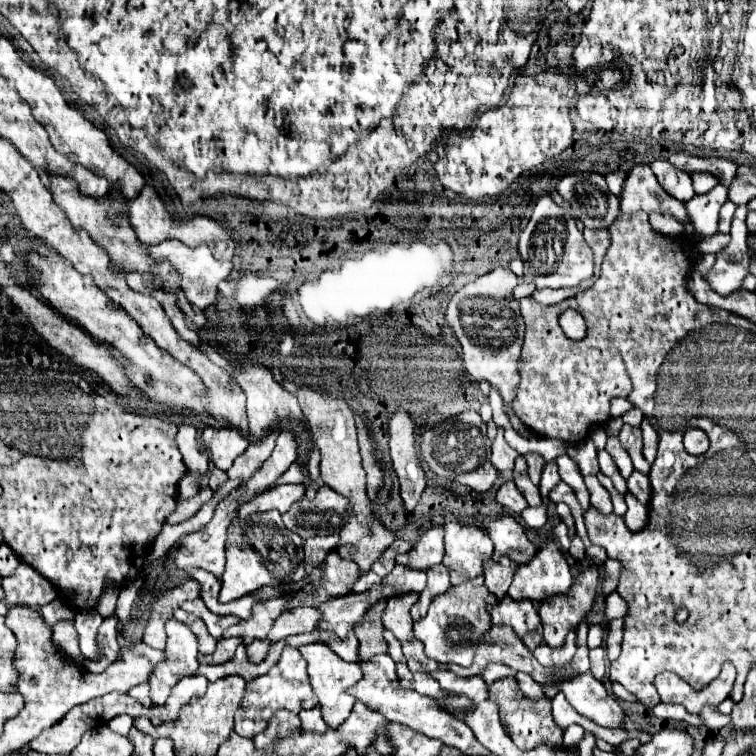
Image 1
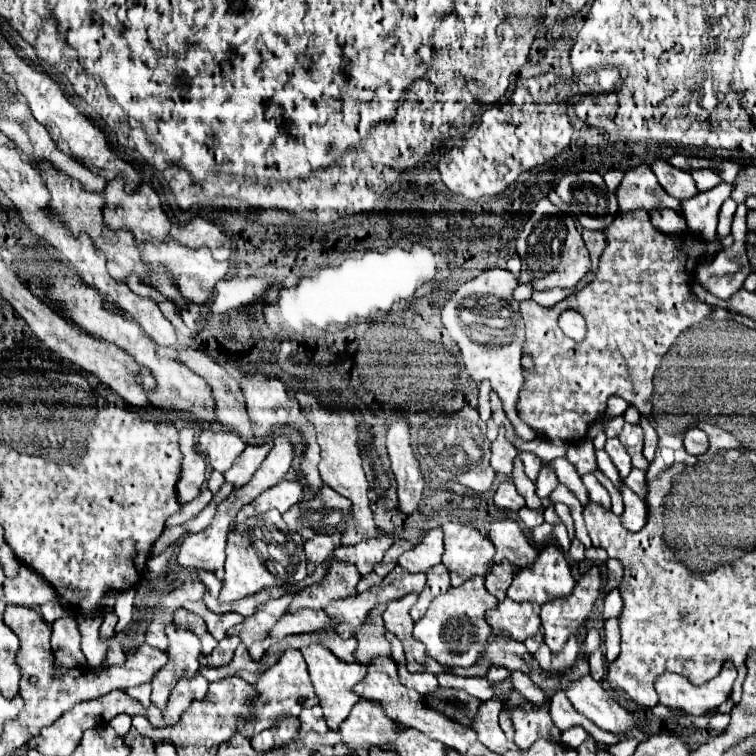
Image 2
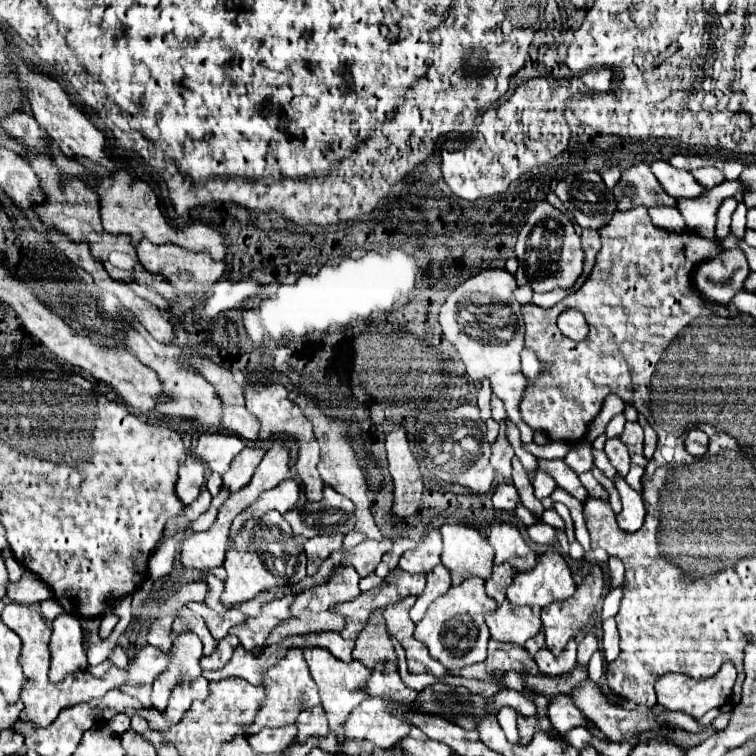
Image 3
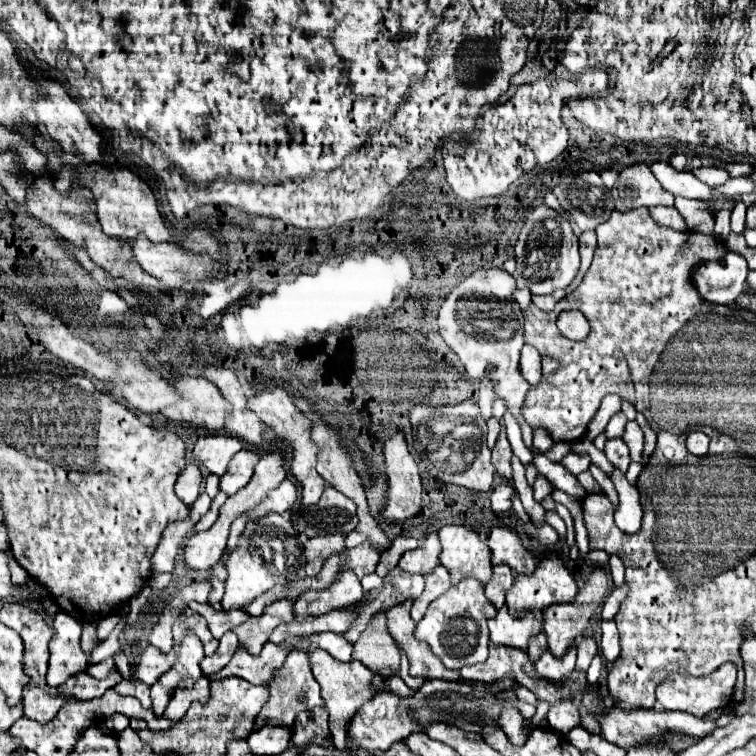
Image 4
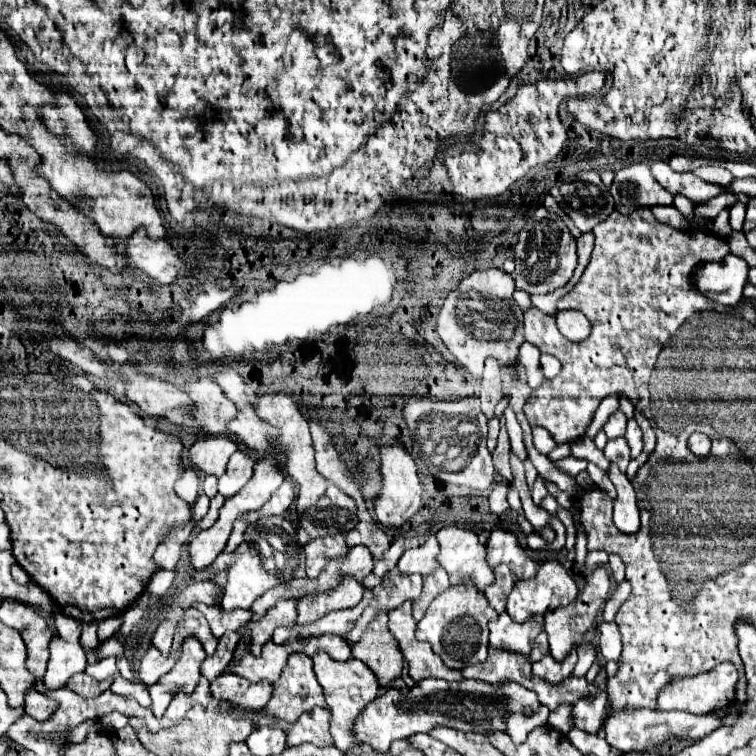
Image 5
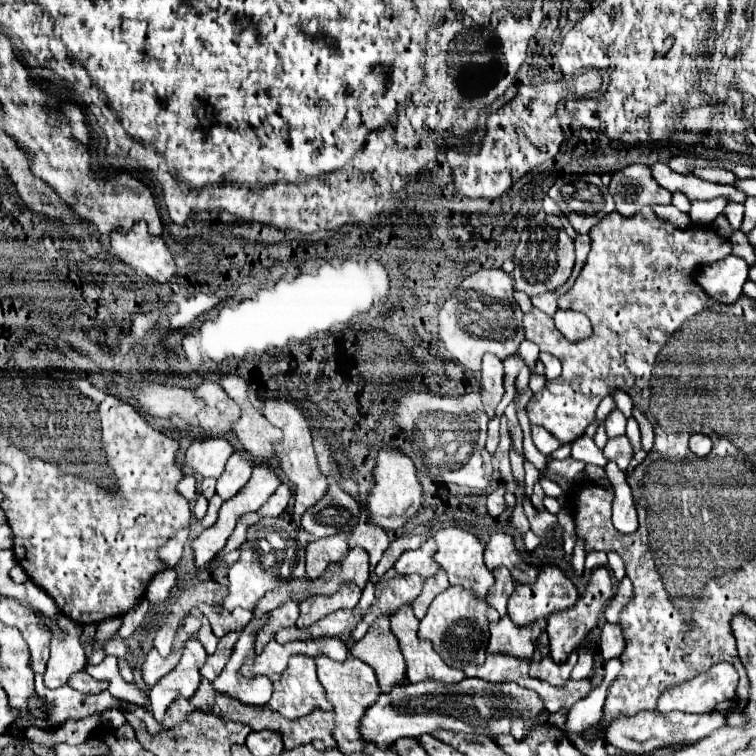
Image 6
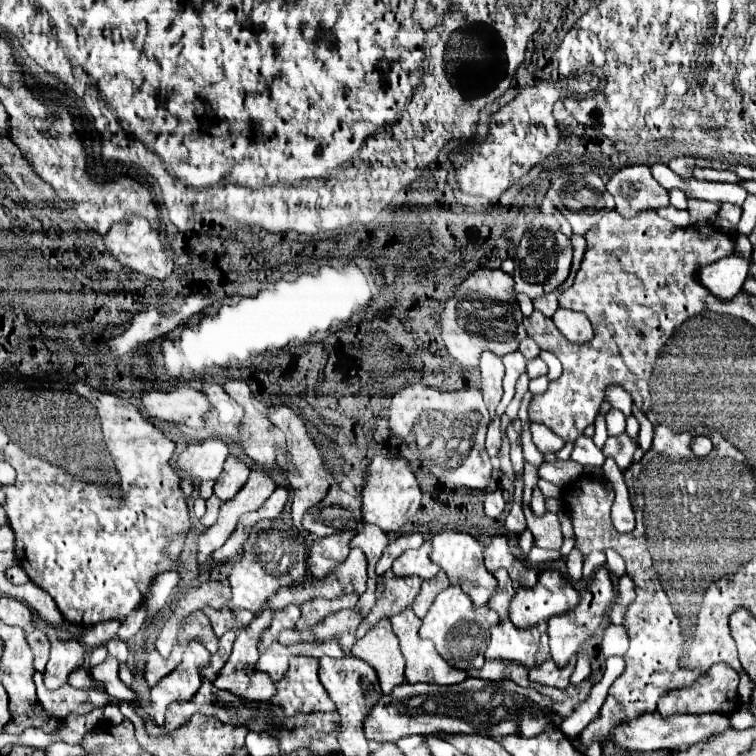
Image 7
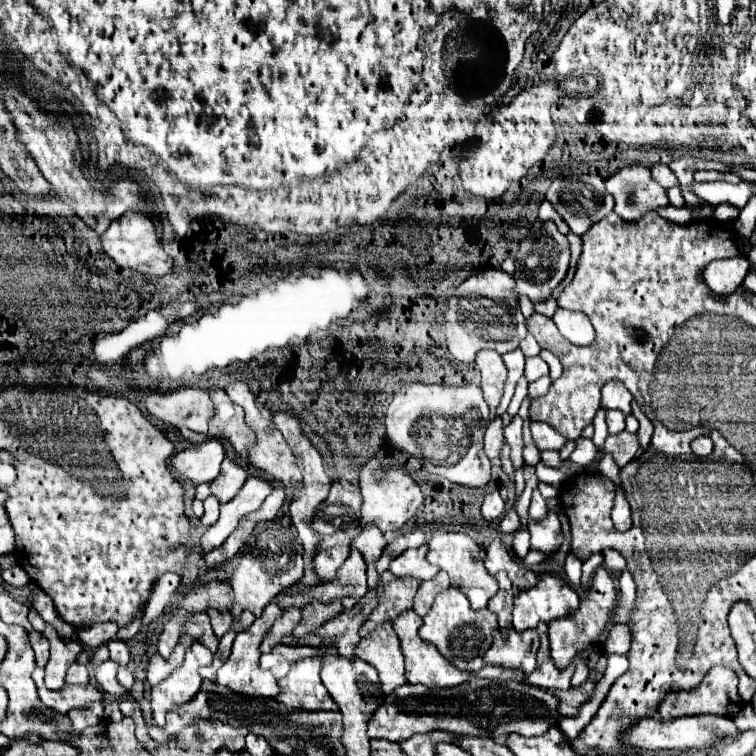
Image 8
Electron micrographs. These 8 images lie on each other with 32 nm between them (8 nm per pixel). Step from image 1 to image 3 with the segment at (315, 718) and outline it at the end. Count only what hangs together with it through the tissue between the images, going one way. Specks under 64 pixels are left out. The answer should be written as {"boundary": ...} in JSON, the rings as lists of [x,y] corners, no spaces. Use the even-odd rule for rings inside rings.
{"boundary":[[[316,706],[316,708],[300,712],[300,716],[296,718],[296,726],[298,726],[296,742],[304,742],[304,740],[308,740],[308,736],[326,736],[328,722],[324,716],[324,708]]]}

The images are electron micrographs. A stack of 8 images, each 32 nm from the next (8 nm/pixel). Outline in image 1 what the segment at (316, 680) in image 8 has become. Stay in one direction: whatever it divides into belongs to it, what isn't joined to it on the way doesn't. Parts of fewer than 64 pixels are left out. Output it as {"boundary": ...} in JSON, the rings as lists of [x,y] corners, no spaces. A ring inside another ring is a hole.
{"boundary":[[[284,648],[280,660],[270,668],[268,674],[258,676],[256,680],[248,682],[248,694],[244,696],[244,710],[238,712],[236,716],[236,732],[244,736],[256,736],[268,726],[268,718],[272,718],[280,710],[290,710],[298,714],[304,708],[314,708],[318,706],[316,694],[312,692],[308,672],[306,672],[306,662],[302,660],[302,654],[296,648]]]}

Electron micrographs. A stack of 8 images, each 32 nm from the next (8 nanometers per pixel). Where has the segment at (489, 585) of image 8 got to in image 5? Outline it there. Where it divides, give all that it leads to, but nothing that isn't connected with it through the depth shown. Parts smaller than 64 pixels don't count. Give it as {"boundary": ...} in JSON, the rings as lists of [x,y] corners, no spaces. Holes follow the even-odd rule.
{"boundary":[[[448,526],[436,534],[440,544],[438,564],[448,572],[450,584],[474,584],[478,592],[486,592],[494,574],[486,564],[486,546],[470,530]]]}

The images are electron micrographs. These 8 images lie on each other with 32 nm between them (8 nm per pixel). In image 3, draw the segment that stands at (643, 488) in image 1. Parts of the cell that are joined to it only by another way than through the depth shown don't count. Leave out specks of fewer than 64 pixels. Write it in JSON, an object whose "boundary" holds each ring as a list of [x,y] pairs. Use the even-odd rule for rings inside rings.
{"boundary":[[[632,464],[632,466],[630,466],[630,472],[628,472],[625,477],[626,482],[628,482],[632,488],[636,488],[638,492],[642,490],[642,474],[644,474],[644,468],[642,468],[642,466]]]}

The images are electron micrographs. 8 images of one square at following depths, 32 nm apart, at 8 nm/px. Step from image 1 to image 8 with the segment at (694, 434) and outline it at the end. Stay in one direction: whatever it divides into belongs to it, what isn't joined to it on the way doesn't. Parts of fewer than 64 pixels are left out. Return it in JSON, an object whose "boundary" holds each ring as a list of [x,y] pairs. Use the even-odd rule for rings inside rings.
{"boundary":[[[698,436],[692,442],[692,452],[696,452],[698,456],[708,456],[712,452],[712,440],[710,440],[710,436]]]}

